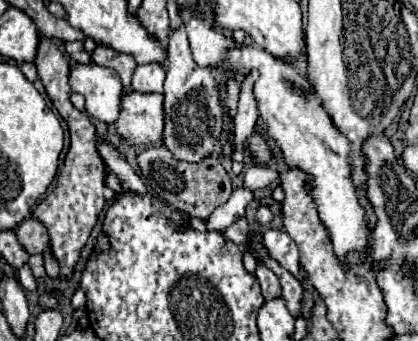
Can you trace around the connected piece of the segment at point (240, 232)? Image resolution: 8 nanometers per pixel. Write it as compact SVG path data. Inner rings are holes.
M240 218L238 222L234 222L230 228L226 228L226 232L222 232L222 236L226 240L232 240L236 246L242 246L246 242L246 236L248 236L248 220L246 218Z

